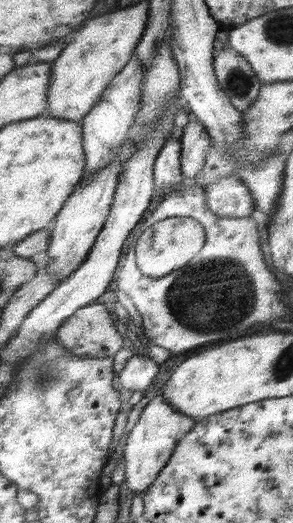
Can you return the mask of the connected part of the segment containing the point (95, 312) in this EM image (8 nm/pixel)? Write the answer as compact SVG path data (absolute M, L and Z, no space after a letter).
M92 302L65 321L58 332L58 340L67 351L71 351L75 355L105 358L114 357L125 346L125 338L121 334L120 325L115 326L115 320L105 303Z

